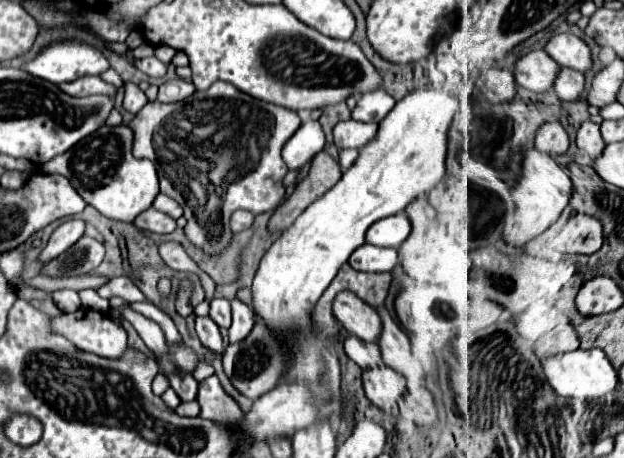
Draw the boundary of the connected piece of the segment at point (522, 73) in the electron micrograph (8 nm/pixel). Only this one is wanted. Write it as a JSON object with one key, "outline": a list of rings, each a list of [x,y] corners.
{"outline":[[[541,49],[529,51],[515,63],[515,81],[535,93],[543,93],[553,85],[559,65]]]}

